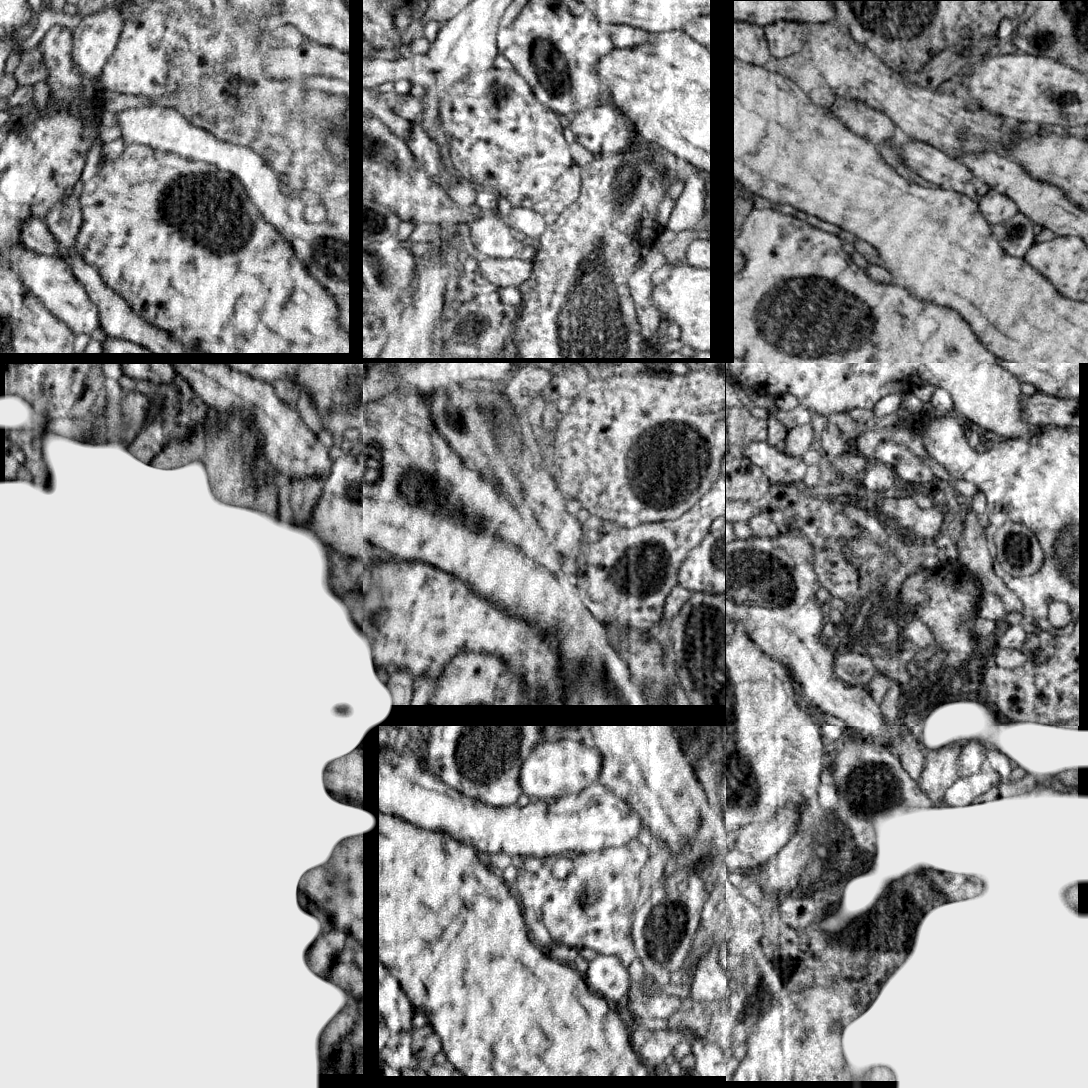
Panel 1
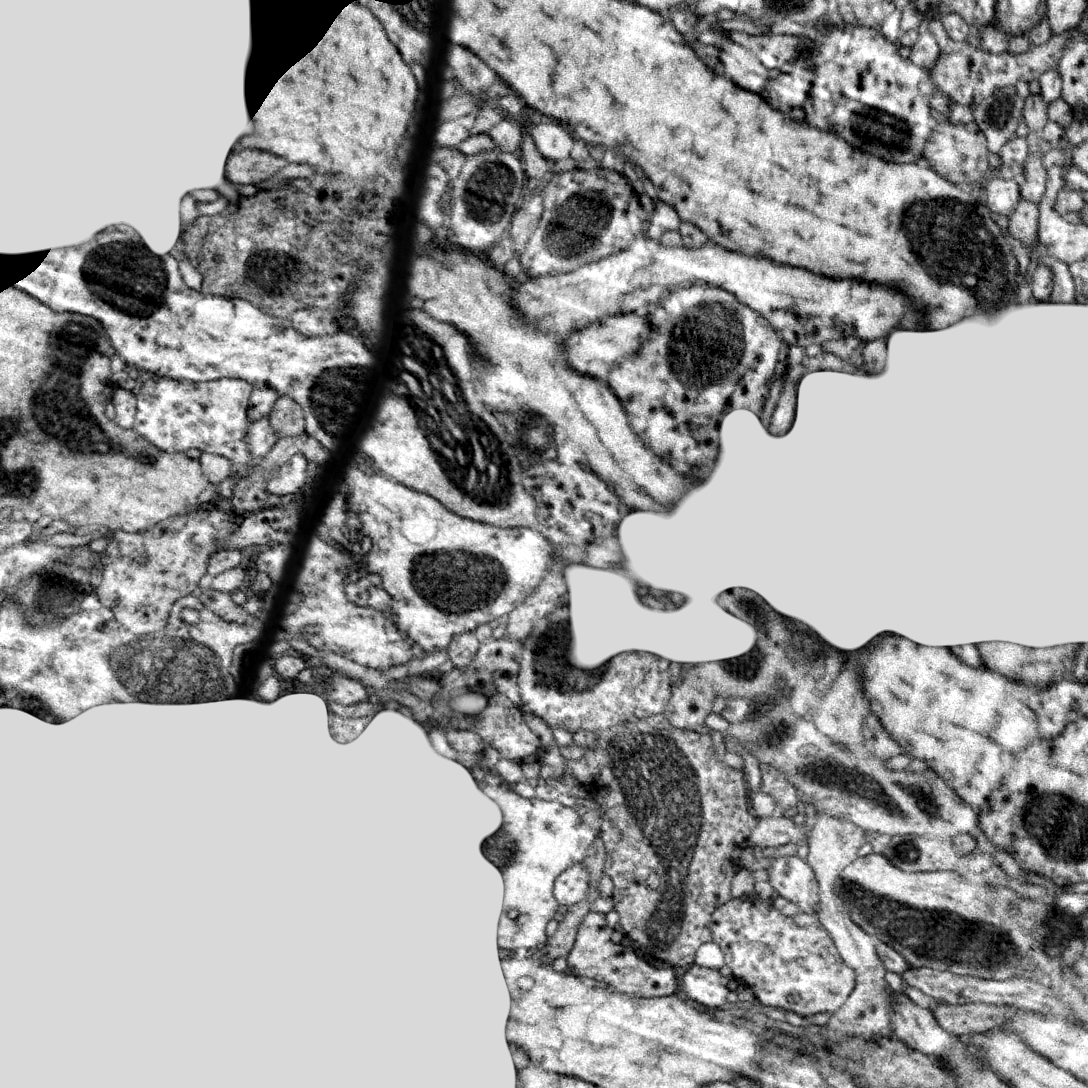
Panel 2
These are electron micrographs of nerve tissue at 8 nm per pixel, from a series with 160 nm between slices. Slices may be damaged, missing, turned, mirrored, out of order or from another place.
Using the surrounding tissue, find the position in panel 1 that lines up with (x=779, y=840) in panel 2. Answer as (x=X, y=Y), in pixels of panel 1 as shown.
(x=494, y=259)

